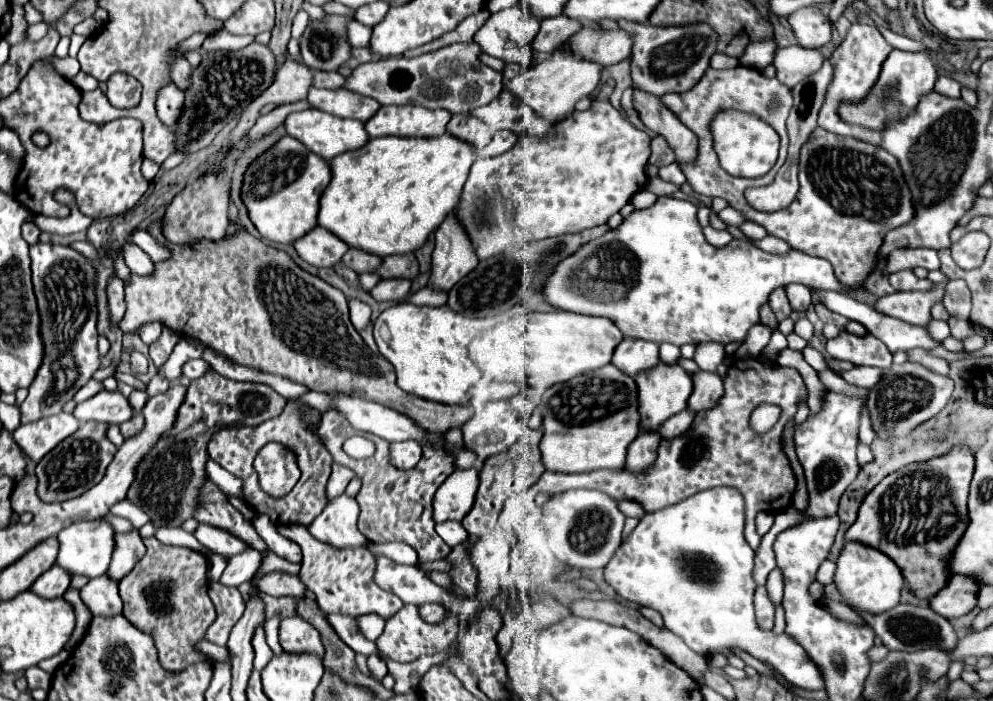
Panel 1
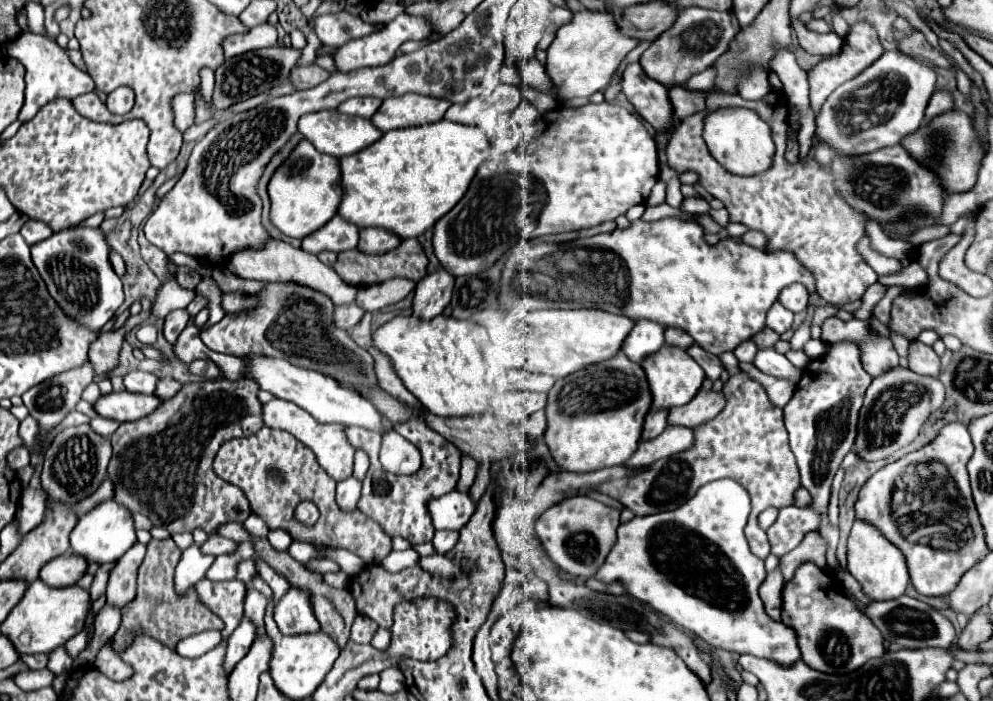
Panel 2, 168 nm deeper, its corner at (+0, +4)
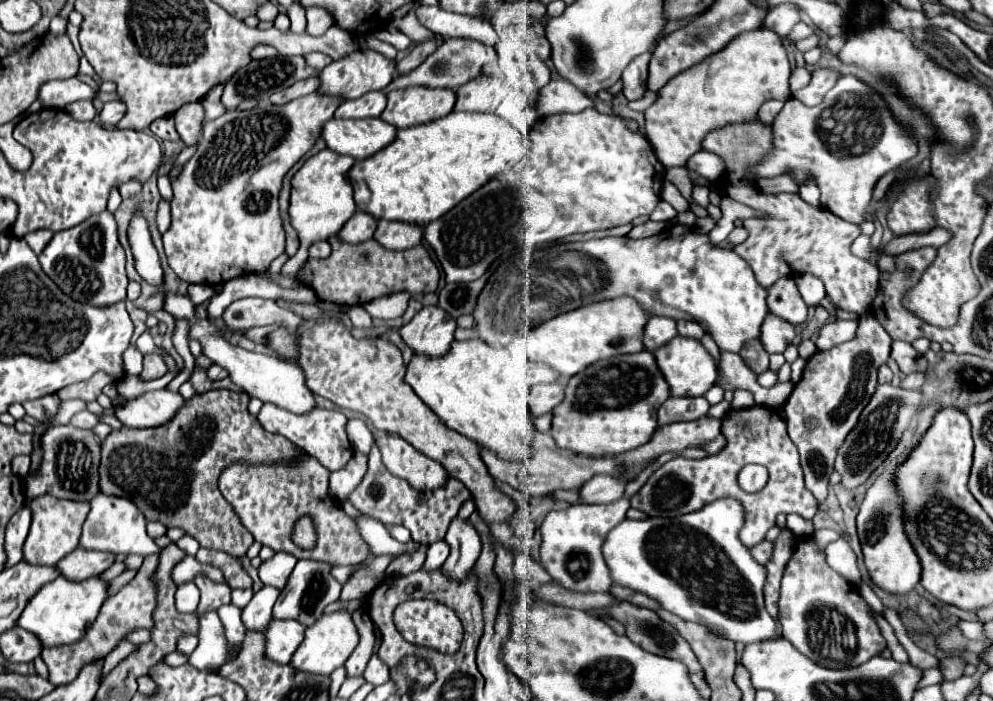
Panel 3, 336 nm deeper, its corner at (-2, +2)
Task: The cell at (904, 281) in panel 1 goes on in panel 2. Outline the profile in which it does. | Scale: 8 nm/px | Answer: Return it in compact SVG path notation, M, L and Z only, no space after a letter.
M863 238L859 242L859 250L863 252L865 260L869 260L869 264L875 268L875 272L879 276L889 276L889 274L899 274L903 270L901 262L895 258L887 258L887 256L879 256L879 252L873 252L869 246L869 238Z

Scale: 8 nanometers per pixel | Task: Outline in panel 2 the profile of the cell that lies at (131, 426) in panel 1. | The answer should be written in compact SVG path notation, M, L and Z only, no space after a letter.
M203 380L189 382L171 398L159 404L151 416L135 422L123 422L111 436L113 458L107 468L107 476L115 484L115 502L121 502L127 510L147 516L153 526L167 528L175 532L191 532L193 528L203 528L207 534L215 532L225 520L239 520L251 514L249 502L244 492L227 484L223 478L215 476L211 464L219 450L219 444L231 438L249 436L263 428L263 404L257 398L259 386L253 380Z

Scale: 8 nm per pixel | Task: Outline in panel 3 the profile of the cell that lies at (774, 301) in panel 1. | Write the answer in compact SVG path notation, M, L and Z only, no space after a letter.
M767 314L767 318L763 320L763 326L761 326L761 344L765 348L767 354L783 354L785 348L793 342L795 338L795 330L793 330L793 324L773 316L773 314Z

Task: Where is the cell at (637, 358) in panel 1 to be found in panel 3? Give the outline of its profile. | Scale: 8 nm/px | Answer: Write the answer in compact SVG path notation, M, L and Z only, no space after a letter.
M651 316L645 326L643 342L645 342L647 350L657 350L659 346L663 346L665 342L669 342L675 336L677 336L677 326L675 326L673 318Z

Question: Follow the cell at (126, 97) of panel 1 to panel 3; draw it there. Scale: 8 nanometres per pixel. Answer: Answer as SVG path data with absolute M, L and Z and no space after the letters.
M107 102L103 110L99 112L103 126L115 126L125 116L125 104L123 102Z

